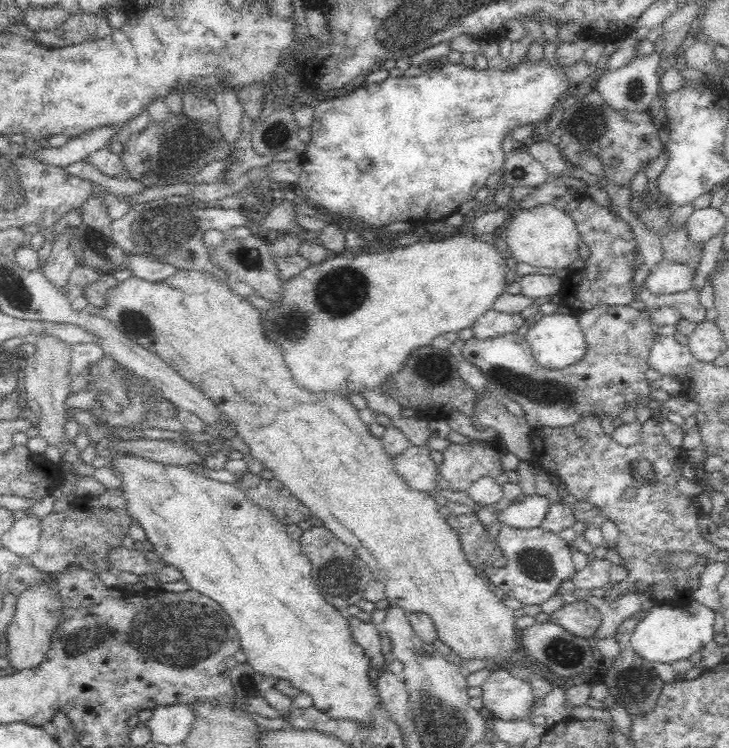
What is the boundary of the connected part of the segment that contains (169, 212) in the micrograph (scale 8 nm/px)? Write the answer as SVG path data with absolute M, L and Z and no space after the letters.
M174 195L169 199L157 198L152 202L131 206L124 216L112 219L110 232L114 242L124 252L136 252L150 259L167 262L175 268L205 268L228 280L228 274L209 260L209 253L203 245L204 234L208 230L226 233L232 226L246 224L248 217L240 209L200 208L187 197Z

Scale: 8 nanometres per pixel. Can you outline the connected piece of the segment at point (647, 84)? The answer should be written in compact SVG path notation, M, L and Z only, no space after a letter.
M639 56L627 66L617 70L604 70L597 80L595 91L602 97L604 104L616 112L644 113L650 109L652 100L658 96L659 73L662 66L660 56Z

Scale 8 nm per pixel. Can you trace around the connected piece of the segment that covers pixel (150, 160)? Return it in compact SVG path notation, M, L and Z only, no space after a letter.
M171 111L166 112L164 120L152 120L150 118L146 128L142 132L130 134L124 142L122 142L122 151L118 155L120 159L120 178L130 178L136 180L149 188L172 186L175 184L190 181L196 176L202 167L208 162L227 158L232 152L233 144L224 137L222 129L220 129L218 122L207 121L206 124L200 124L200 121L192 120L188 115L183 112L181 114L174 114Z

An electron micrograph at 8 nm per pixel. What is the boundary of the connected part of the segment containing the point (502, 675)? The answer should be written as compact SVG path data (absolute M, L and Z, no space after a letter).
M504 667L492 670L481 688L484 708L500 718L525 718L534 700L530 682L510 674Z

